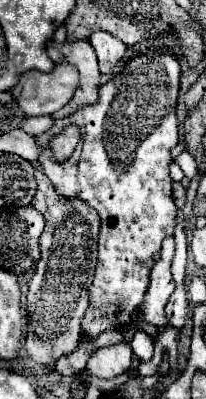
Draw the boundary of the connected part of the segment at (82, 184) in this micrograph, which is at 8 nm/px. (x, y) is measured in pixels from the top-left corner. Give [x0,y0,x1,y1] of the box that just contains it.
[36,49,180,337]

